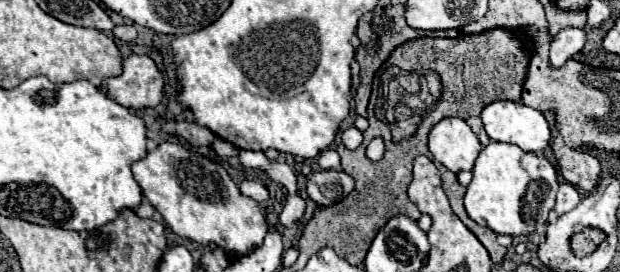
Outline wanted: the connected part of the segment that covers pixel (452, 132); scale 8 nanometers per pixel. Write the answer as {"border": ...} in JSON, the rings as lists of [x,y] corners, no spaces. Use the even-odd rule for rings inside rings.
{"border":[[[444,118],[430,132],[430,152],[450,172],[472,170],[480,150],[476,134],[460,118]]]}

